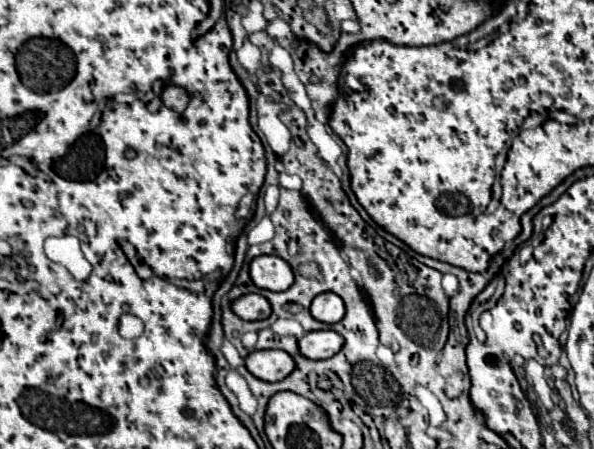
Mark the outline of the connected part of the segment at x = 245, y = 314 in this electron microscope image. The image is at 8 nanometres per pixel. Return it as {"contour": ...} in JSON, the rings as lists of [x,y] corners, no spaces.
{"contour":[[[245,295],[239,297],[233,303],[233,311],[235,315],[239,315],[245,321],[259,321],[259,319],[267,319],[271,315],[271,305],[263,295]]]}

